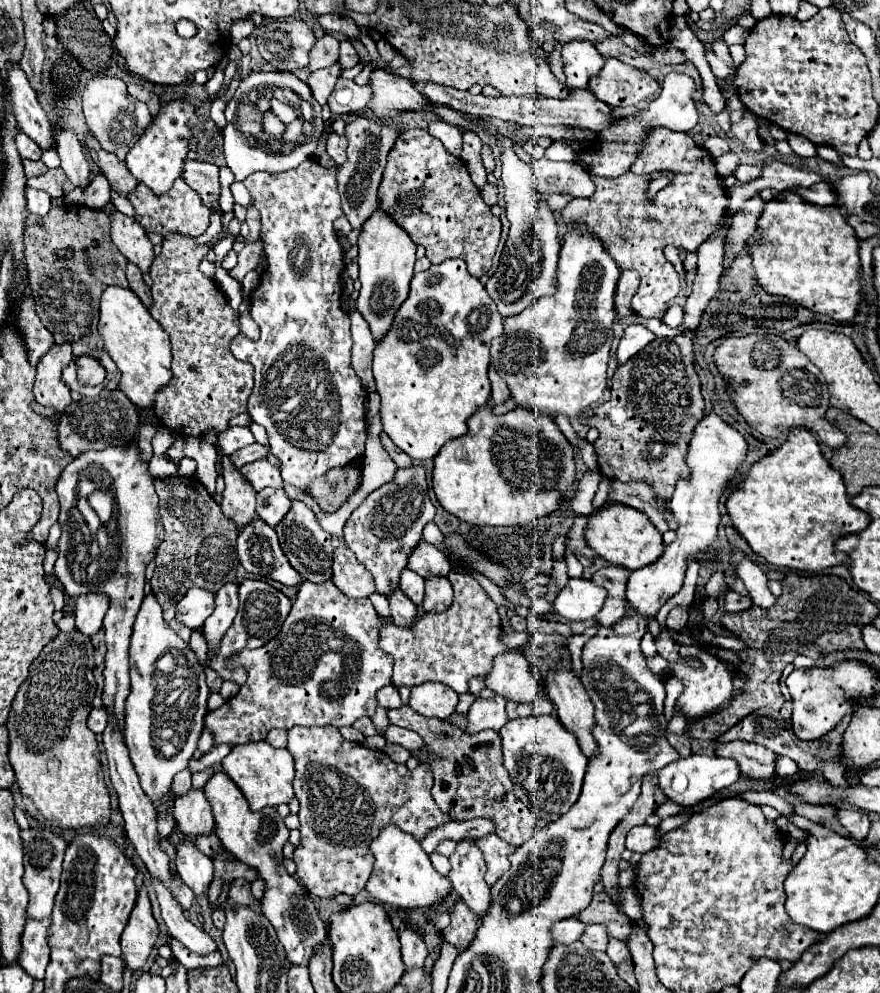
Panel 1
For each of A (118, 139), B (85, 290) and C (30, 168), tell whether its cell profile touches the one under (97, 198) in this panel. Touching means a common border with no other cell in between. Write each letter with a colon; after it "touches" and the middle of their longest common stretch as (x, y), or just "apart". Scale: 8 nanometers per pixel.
A: apart
B: touches (91, 208)
C: apart

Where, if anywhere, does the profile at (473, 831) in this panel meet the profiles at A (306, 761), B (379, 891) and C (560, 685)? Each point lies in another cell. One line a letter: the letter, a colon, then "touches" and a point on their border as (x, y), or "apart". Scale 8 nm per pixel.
A: touches (433, 828)
B: touches (423, 848)
C: apart

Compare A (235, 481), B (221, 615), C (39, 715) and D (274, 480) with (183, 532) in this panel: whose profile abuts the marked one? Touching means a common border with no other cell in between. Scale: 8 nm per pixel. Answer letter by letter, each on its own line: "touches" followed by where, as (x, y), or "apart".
A: touches (228, 517)
B: touches (223, 585)
C: apart
D: apart

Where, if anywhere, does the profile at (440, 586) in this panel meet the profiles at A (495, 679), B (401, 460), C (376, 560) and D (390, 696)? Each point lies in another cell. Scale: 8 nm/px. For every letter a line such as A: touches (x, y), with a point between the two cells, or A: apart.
A: apart
B: apart
C: apart
D: apart

